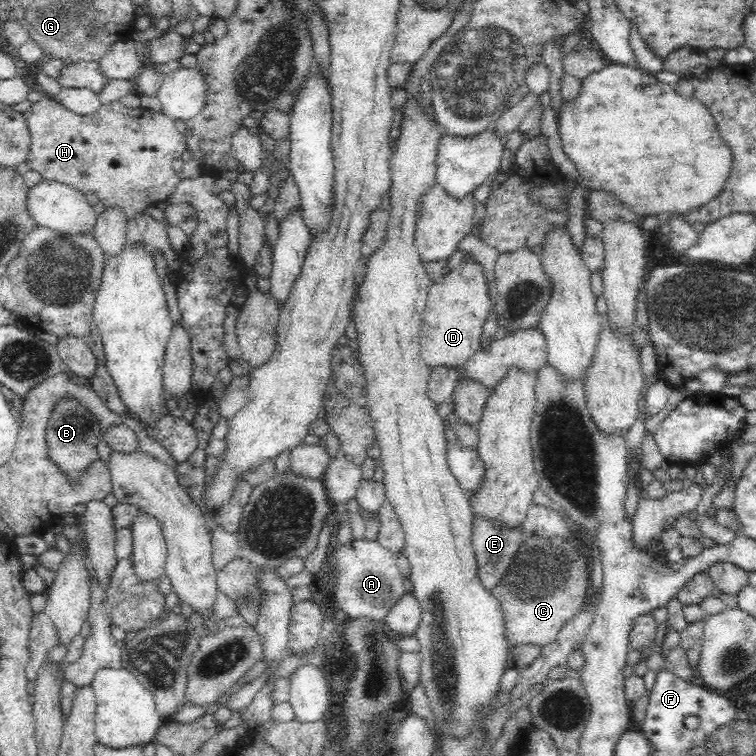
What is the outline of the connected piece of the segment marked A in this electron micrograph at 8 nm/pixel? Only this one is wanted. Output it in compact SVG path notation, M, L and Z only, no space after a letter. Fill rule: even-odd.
M353 538L346 544L338 544L335 552L338 564L337 588L331 599L331 607L344 611L348 617L364 616L382 620L390 608L405 592L403 576L397 566L397 558L377 540Z

